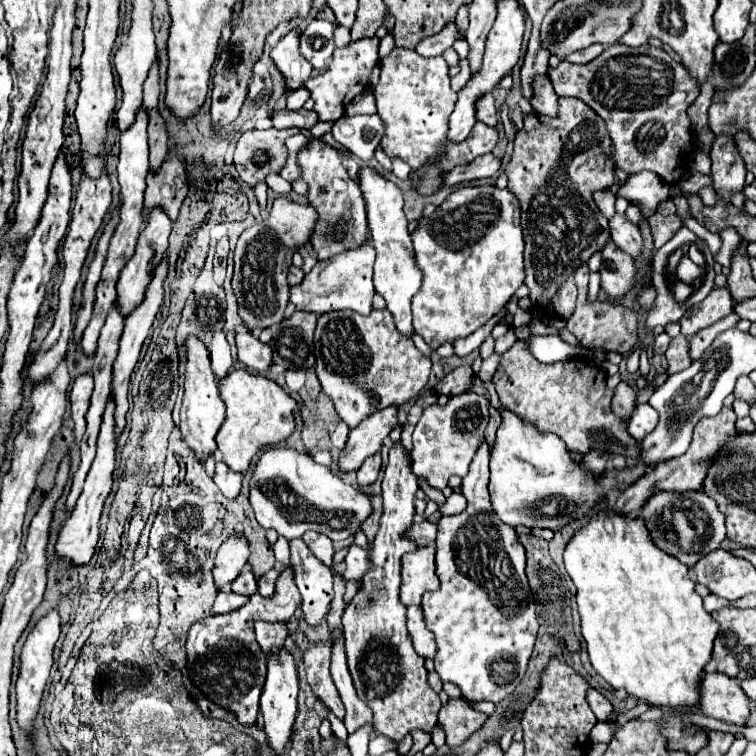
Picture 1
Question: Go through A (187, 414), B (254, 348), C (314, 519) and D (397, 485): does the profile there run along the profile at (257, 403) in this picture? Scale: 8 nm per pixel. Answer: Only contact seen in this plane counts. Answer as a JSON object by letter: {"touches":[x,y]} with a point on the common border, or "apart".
{"A":{"touches":[224,413]},"B":{"touches":[255,372]},"C":{"touches":[268,447]},"D":"apart"}

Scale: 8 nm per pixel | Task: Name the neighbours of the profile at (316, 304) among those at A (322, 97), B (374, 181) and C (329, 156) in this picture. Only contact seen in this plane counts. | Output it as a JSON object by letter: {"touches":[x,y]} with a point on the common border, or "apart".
{"A":"apart","B":{"touches":[373,264]},"C":{"touches":[343,252]}}

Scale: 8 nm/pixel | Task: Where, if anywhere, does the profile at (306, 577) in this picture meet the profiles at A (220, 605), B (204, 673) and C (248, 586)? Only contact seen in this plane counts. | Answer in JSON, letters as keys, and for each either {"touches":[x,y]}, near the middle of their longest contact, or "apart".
{"A":"apart","B":{"touches":[295,583]},"C":"apart"}

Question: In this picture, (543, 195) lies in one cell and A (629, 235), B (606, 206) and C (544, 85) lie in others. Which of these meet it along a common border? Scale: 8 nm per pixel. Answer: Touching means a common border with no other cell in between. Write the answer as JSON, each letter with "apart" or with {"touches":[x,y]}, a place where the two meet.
{"A":{"touches":[608,228]},"B":{"touches":[595,202]},"C":{"touches":[548,115]}}

